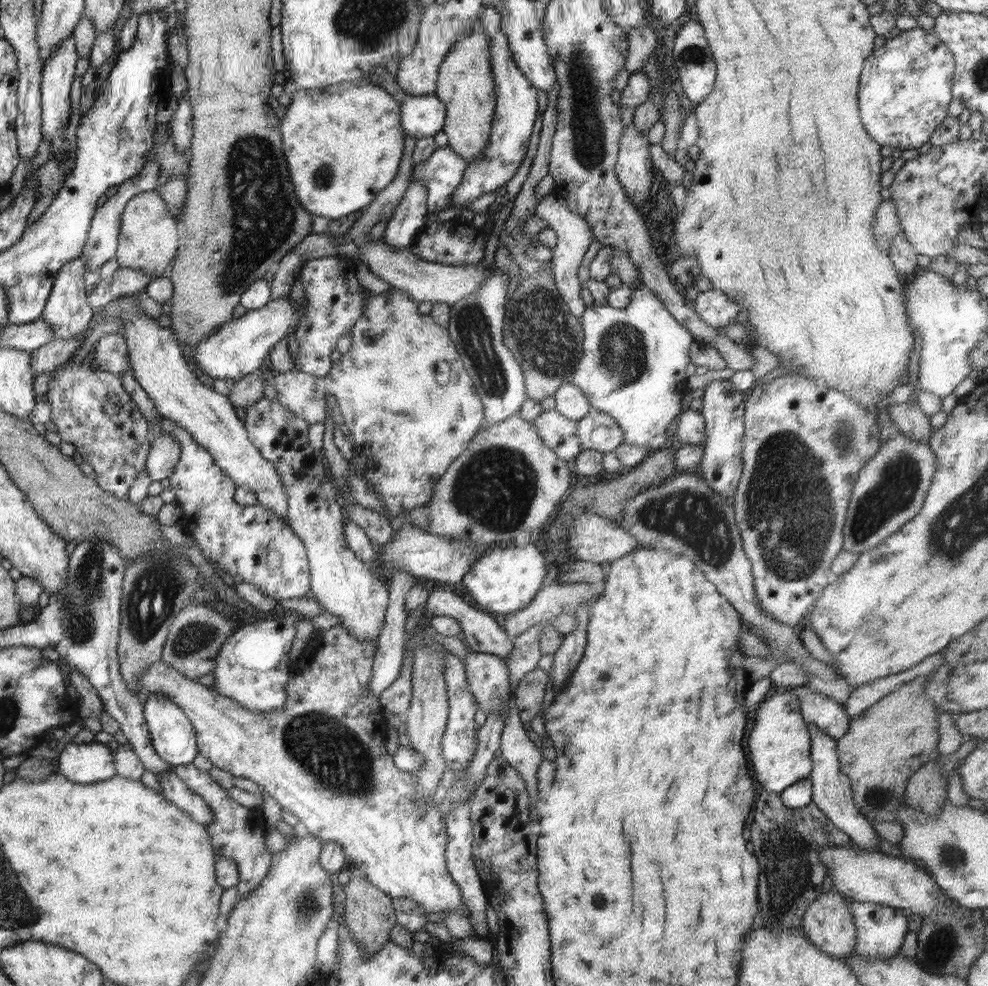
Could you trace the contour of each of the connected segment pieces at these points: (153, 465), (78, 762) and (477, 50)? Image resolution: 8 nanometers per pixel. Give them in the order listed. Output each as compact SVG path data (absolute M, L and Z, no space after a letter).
M162 435L151 440L150 455L146 468L151 480L161 481L170 478L175 472L176 464L180 460L180 445L172 435Z
M70 741L60 753L58 772L74 784L92 784L114 777L112 750L106 743L73 743Z
M481 16L468 27L473 30L456 40L456 45L439 66L435 95L445 104L443 131L448 136L447 146L470 165L489 143L496 97L490 66L490 40L481 26Z

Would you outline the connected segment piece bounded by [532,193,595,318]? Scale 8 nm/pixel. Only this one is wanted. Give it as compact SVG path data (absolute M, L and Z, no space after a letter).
M554 193L546 196L546 198L540 198L538 206L535 207L535 211L532 214L539 216L545 223L547 228L552 228L557 234L557 244L552 249L553 255L551 262L554 265L554 277L559 295L565 302L565 306L571 312L574 317L580 318L582 313L587 309L584 305L584 301L580 297L580 290L582 290L582 284L578 279L578 267L584 260L584 254L592 240L595 239L595 234L590 228L589 222L584 215L579 212L574 212L566 203L564 199L555 197Z

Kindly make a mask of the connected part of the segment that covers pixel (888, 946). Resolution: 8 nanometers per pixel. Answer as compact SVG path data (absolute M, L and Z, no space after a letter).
M849 902L850 913L856 927L855 953L867 959L889 959L901 952L902 944L908 934L908 916L899 909L872 902Z

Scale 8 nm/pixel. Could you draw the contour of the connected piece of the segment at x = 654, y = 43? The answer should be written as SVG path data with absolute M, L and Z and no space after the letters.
M652 26L630 28L627 34L629 40L629 54L624 67L628 73L642 69L648 58L658 47L659 37Z

